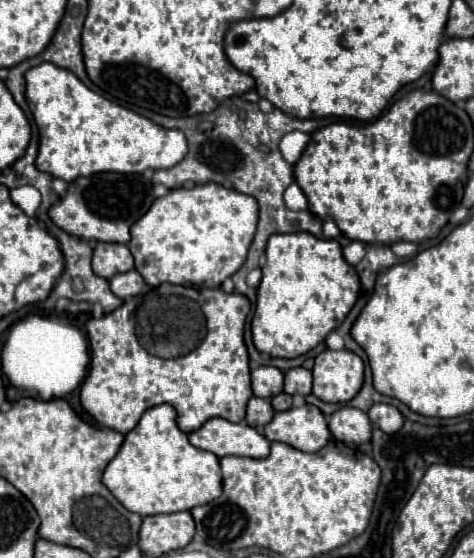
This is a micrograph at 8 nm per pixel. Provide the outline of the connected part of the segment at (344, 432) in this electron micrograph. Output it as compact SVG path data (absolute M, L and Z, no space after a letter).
M344 406L330 416L330 432L346 444L364 444L372 438L372 424L364 410Z

